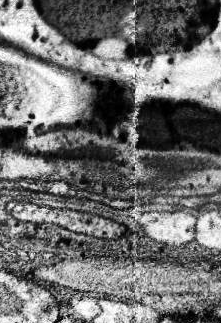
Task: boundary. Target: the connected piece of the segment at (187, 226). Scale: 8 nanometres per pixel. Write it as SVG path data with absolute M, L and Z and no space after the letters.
M145 212L139 218L145 234L165 246L183 248L193 240L195 216L191 212Z

